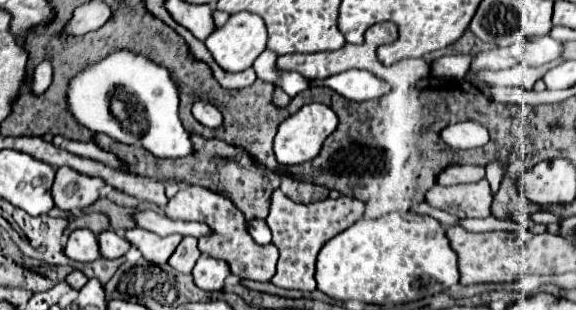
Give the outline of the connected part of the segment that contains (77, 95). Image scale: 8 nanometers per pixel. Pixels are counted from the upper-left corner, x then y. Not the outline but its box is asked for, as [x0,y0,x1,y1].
[67,50,193,158]

